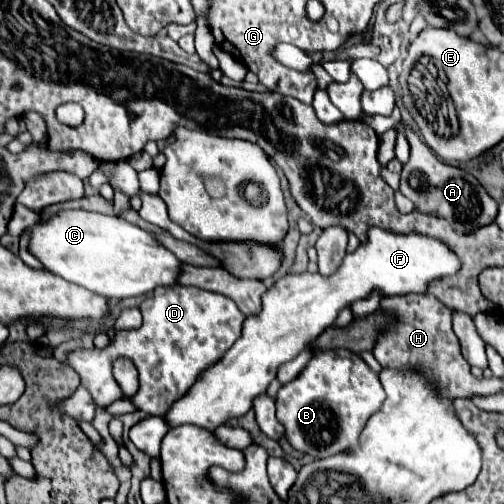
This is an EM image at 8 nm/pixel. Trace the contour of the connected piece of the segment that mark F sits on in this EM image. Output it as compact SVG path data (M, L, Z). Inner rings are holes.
M370 228L368 242L360 244L356 252L346 254L342 266L332 276L322 274L286 274L280 278L264 296L262 296L262 312L258 316L250 316L244 322L242 338L226 352L226 356L216 362L210 370L204 372L204 376L188 390L186 396L182 396L178 402L172 404L172 408L166 412L168 424L180 426L180 424L194 424L206 430L214 430L216 426L224 424L230 418L244 416L252 408L252 400L266 392L268 384L276 378L276 370L280 364L296 358L304 346L314 342L320 332L330 328L346 306L350 306L356 300L366 300L372 292L378 292L380 298L388 296L404 296L404 294L426 294L428 284L432 280L438 280L442 276L454 276L460 270L460 262L456 254L438 238L424 236L424 234L394 234L386 232L382 228Z

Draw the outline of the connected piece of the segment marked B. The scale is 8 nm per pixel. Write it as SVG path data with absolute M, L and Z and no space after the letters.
M324 350L314 354L314 358L308 362L308 366L300 372L298 378L284 384L278 390L276 396L276 416L286 428L286 440L290 446L302 454L312 456L314 460L328 458L334 454L340 454L352 446L358 446L358 436L366 424L366 420L382 406L386 394L378 380L378 376L366 366L366 362L356 354L350 354L350 358L338 358L334 350Z

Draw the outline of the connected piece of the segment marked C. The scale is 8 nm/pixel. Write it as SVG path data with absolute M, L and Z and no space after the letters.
M62 210L32 226L28 252L36 256L48 272L100 294L106 300L148 294L156 286L174 286L182 266L174 254L162 248L154 236L142 228L120 216L86 210Z

